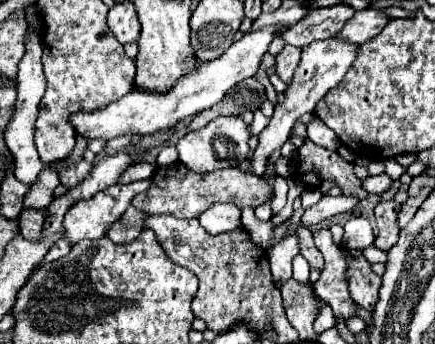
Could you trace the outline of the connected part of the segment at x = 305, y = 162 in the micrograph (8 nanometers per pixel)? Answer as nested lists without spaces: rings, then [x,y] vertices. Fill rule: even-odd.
[[[296,122],[294,134],[304,136],[306,142],[300,148],[300,162],[292,178],[300,180],[306,188],[318,188],[324,180],[334,180],[342,188],[344,196],[356,196],[358,200],[368,196],[368,192],[362,188],[362,182],[354,174],[354,164],[342,160],[336,150],[326,150],[310,142],[304,124]]]

